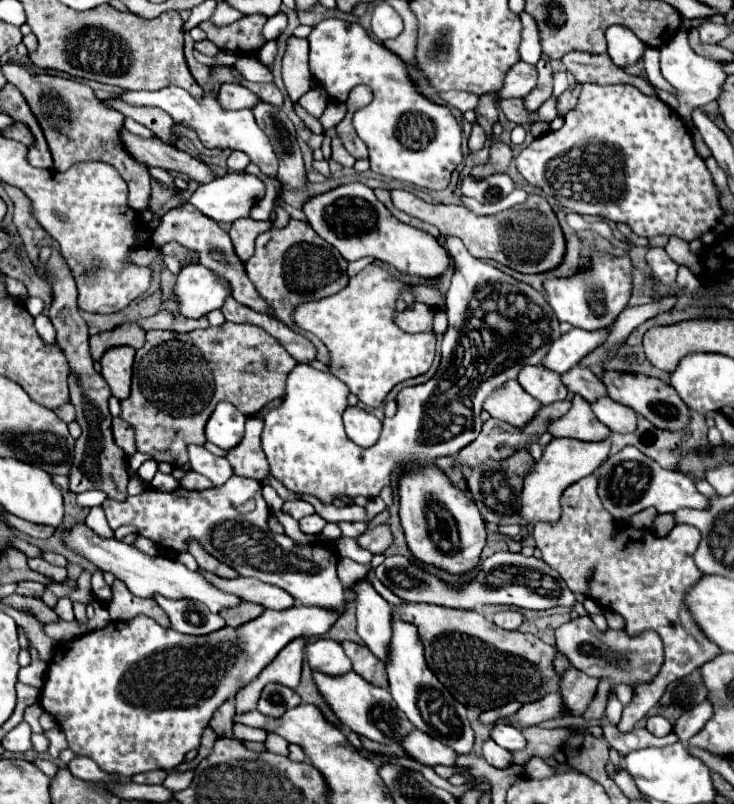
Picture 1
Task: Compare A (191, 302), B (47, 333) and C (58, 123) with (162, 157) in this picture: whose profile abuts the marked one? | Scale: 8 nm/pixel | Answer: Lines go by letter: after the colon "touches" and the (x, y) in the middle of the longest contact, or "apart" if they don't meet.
A: apart
B: apart
C: touches (130, 153)

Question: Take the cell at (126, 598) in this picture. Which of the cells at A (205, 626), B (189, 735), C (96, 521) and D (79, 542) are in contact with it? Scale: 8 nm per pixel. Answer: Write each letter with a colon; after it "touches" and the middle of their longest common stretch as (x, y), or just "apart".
A: touches (163, 610)
B: touches (144, 616)
C: apart
D: touches (131, 590)

